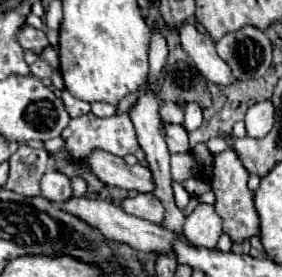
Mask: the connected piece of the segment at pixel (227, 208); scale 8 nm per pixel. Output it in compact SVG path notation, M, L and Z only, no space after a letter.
M231 148L215 154L213 168L207 174L207 182L215 194L215 212L223 220L223 232L233 240L233 244L241 244L253 236L259 236L259 214L255 210L255 198L247 186L247 178L247 168L243 168L239 156Z

